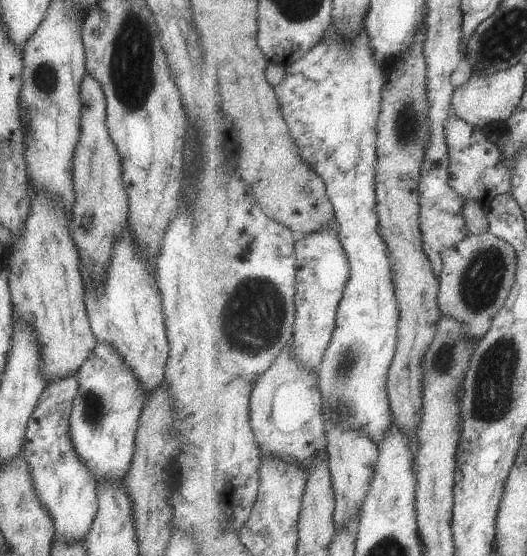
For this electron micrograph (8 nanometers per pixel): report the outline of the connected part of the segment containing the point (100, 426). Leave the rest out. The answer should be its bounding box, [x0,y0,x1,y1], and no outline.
[68,342,145,485]

